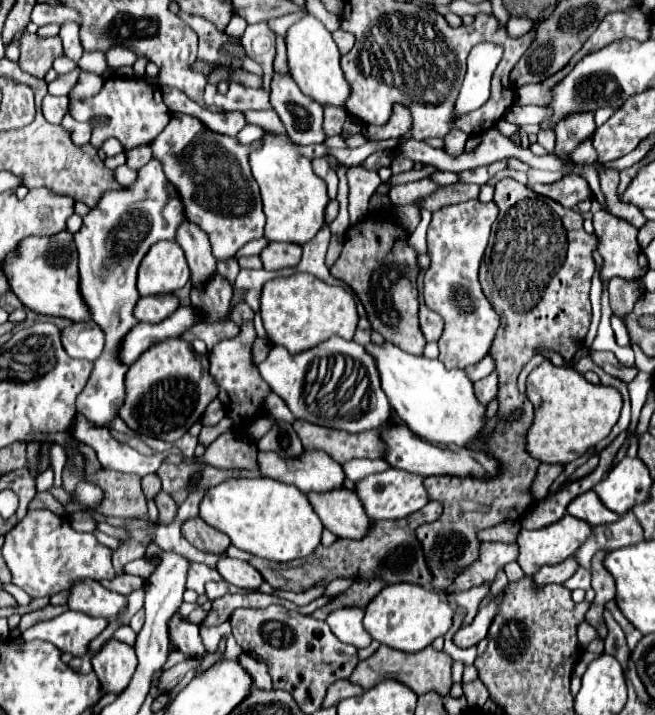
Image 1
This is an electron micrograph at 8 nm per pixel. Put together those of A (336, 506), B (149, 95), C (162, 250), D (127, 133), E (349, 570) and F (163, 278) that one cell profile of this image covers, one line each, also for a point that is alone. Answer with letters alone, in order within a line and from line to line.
A
B D
C F
E

